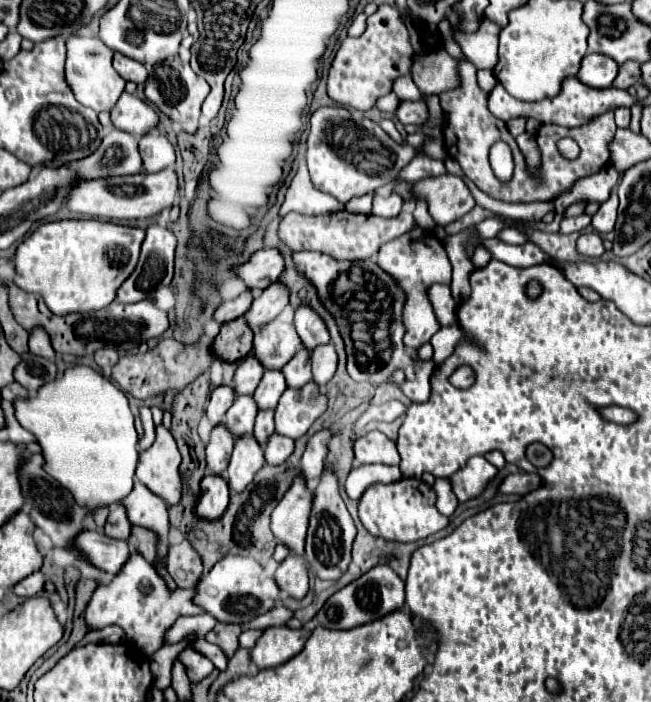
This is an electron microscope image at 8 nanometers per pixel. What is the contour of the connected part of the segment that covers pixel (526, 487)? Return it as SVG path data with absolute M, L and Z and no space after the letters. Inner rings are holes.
M510 473L498 487L498 493L516 493L516 495L526 495L528 491L536 489L540 485L538 475L530 473Z

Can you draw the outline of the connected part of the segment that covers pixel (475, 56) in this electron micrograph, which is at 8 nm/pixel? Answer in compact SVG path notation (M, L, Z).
M482 19L480 29L476 33L454 33L454 39L460 43L464 55L470 63L474 63L478 69L492 69L498 61L498 33L500 27L496 23Z

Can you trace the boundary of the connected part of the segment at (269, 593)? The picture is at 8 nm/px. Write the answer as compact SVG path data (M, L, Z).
M224 557L218 561L212 571L208 571L198 587L196 587L196 605L206 609L212 617L226 623L240 623L246 625L248 621L256 619L258 615L268 613L268 609L274 609L280 599L280 587L272 577L268 577L262 569L262 565L250 557Z

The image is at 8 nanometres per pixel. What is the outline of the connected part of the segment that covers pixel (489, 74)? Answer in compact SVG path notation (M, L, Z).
M478 70L477 71L477 80L480 88L485 91L487 94L495 87L497 79L494 78L493 72L490 70Z

